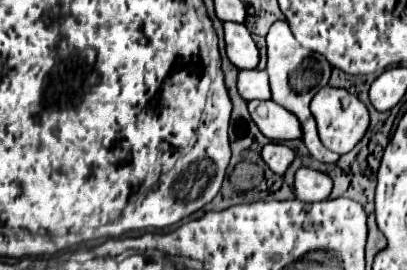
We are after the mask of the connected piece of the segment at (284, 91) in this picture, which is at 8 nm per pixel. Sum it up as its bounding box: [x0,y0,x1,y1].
[266,21,338,163]

